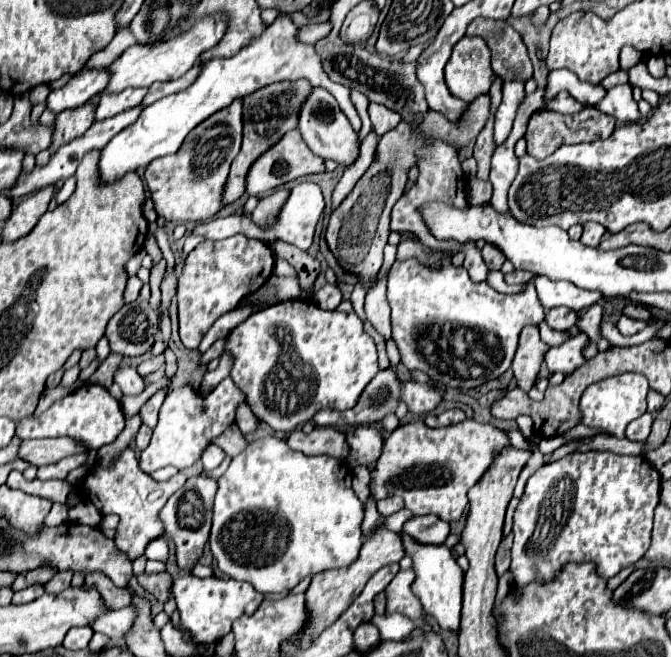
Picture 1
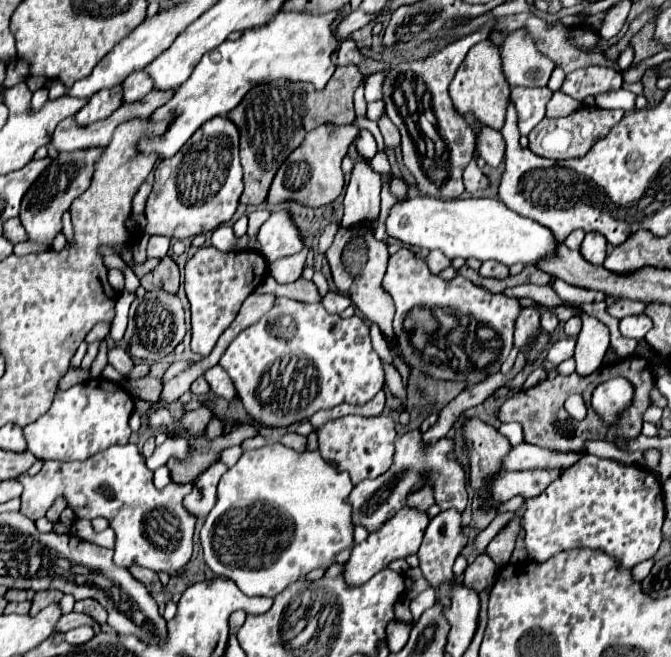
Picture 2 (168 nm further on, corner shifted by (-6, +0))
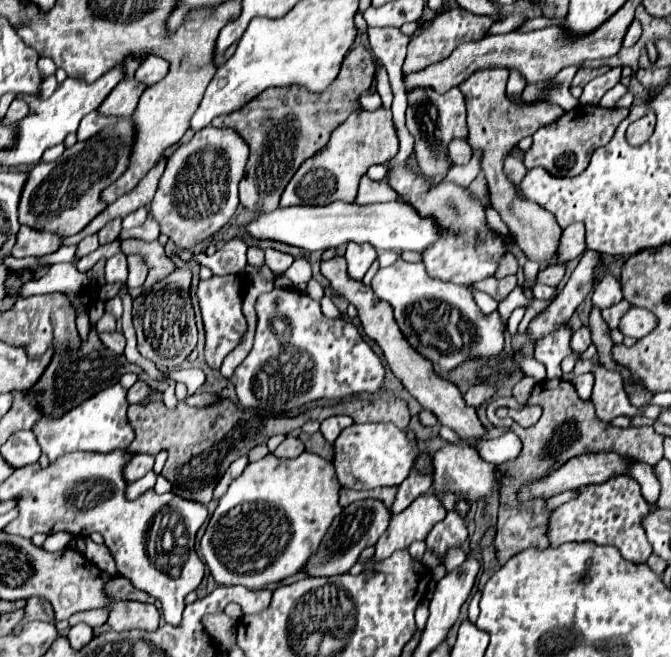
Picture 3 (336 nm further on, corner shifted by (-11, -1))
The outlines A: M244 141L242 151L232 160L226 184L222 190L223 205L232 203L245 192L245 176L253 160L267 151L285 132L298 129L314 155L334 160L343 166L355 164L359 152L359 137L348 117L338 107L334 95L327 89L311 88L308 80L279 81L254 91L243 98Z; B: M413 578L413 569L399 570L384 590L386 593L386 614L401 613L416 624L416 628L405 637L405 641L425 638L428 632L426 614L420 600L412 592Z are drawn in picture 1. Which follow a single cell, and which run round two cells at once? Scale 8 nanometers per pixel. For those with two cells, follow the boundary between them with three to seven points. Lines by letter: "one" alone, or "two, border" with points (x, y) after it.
A: two, border (311, 88), (299, 106), (297, 127)
B: one

